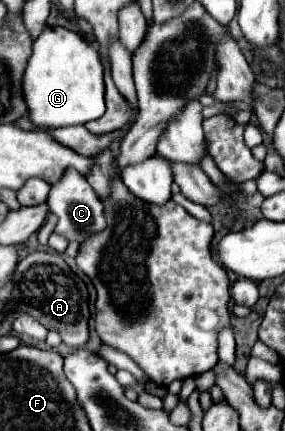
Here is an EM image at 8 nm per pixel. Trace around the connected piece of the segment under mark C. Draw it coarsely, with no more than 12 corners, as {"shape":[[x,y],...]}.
{"shape":[[68,169],[52,185],[56,233],[82,243],[106,227],[104,205]]}

